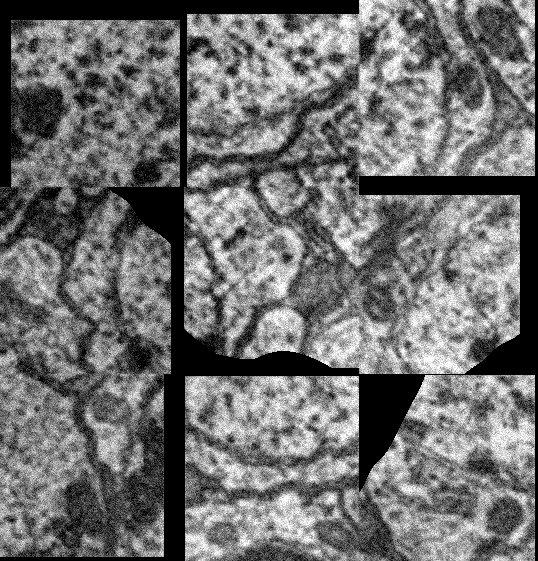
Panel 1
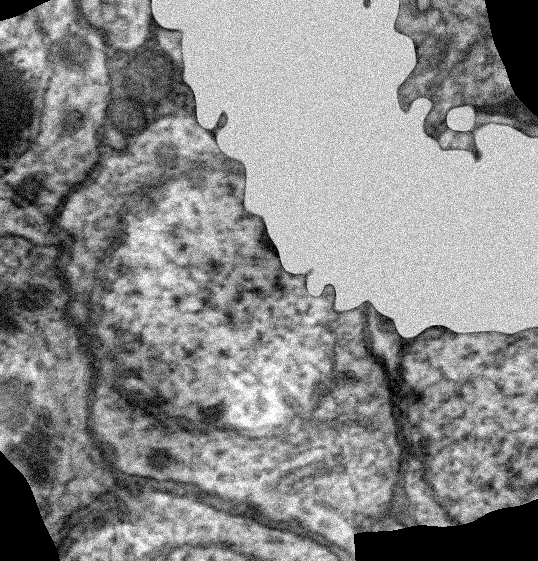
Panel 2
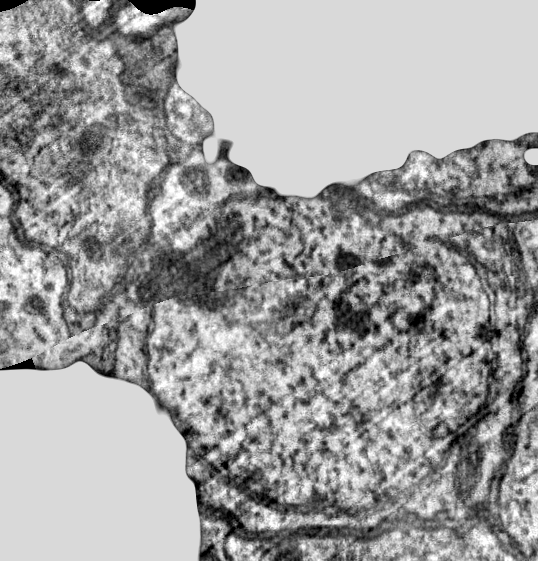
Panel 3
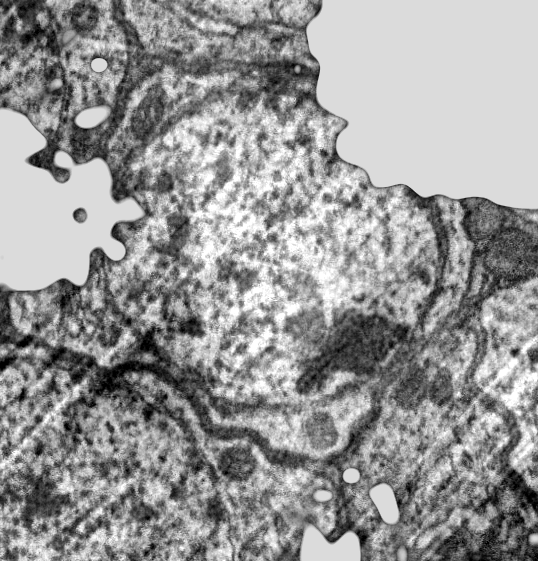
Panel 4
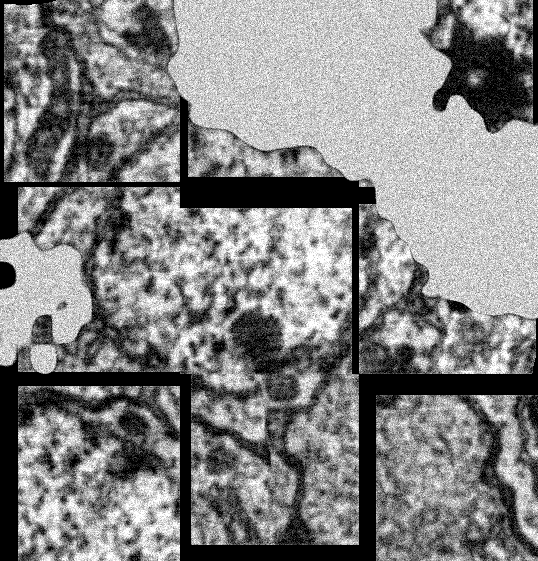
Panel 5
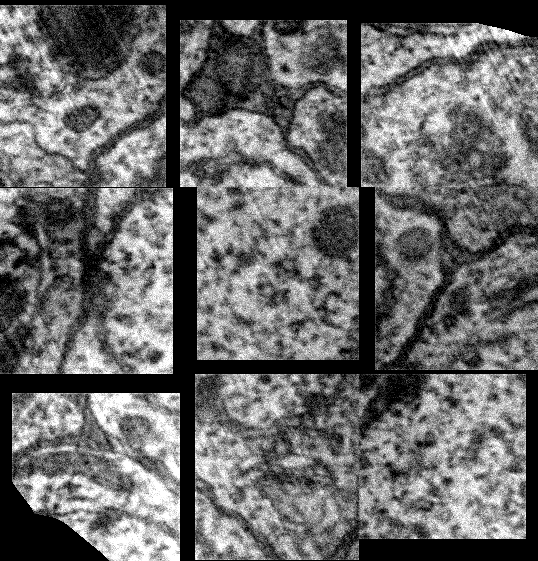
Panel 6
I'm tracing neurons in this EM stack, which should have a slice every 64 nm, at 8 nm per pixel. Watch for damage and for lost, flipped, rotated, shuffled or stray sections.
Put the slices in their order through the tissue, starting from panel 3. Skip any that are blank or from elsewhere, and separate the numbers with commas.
3, 4, 1, 5, 6, 2

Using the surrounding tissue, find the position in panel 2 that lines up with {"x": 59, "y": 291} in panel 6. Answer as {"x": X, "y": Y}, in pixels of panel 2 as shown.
{"x": 60, "y": 370}

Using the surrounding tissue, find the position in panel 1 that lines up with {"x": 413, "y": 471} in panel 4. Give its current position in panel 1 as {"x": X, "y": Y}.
{"x": 15, "y": 454}

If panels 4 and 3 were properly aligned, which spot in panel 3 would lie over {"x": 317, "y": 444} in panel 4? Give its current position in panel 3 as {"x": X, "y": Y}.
{"x": 203, "y": 173}

